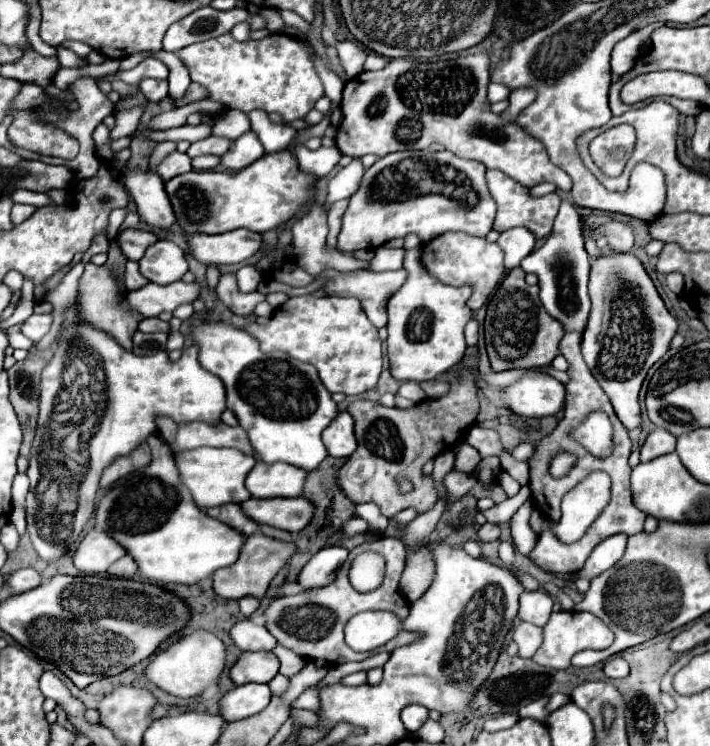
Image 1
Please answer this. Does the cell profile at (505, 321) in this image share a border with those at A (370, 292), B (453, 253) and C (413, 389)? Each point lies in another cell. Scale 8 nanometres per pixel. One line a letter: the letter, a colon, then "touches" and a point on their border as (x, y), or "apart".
A: apart
B: touches (497, 288)
C: apart

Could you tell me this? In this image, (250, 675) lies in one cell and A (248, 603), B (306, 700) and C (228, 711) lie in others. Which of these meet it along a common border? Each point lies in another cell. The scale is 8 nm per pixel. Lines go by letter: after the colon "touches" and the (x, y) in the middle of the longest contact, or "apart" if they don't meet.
A: apart
B: apart
C: touches (252, 682)

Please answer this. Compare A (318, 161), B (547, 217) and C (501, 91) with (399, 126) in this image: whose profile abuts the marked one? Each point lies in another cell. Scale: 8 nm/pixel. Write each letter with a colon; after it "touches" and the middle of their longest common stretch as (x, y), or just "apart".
A: touches (338, 150)
B: touches (508, 176)
C: touches (486, 93)

